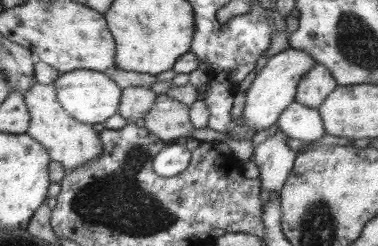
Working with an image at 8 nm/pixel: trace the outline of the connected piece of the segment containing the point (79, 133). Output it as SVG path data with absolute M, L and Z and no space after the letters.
M36 81L26 93L26 104L31 114L27 133L40 145L44 145L44 149L50 153L51 161L60 162L67 173L102 155L104 149L99 133L92 128L93 125L78 121L63 108L57 97L57 87L53 83L42 84Z

